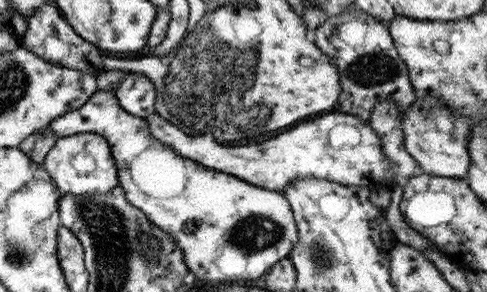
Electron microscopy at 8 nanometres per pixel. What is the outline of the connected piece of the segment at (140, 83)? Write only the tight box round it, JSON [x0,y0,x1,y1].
[114,72,154,118]

